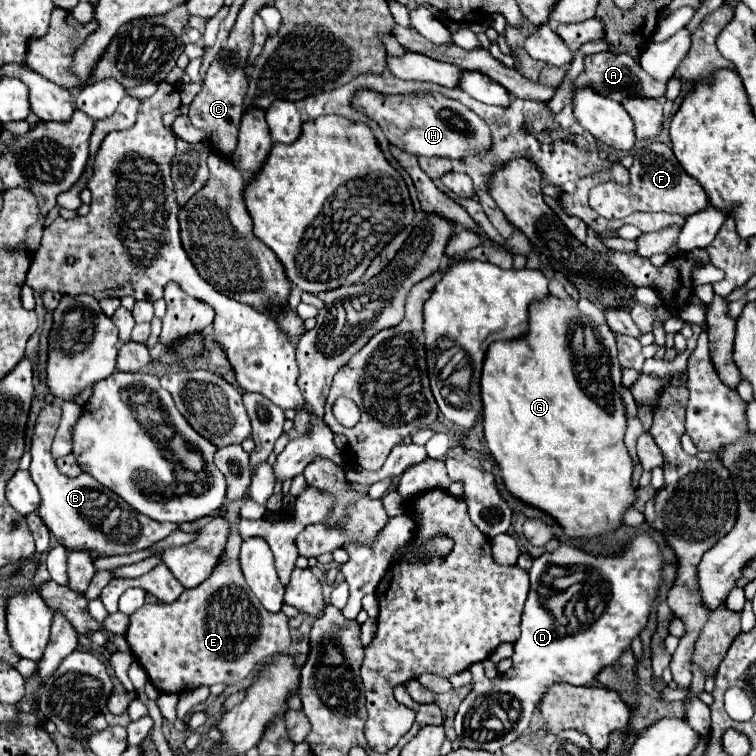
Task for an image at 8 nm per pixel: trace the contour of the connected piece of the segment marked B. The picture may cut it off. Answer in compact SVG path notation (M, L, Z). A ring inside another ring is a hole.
M46 404L40 410L34 426L32 444L30 444L30 454L32 454L30 476L38 486L42 498L36 512L62 546L74 550L90 548L104 556L112 556L112 554L144 550L150 544L166 538L172 530L176 530L176 524L156 522L152 518L142 516L140 512L130 508L130 504L126 504L120 496L116 496L112 490L98 484L98 480L94 480L90 474L80 474L76 478L64 476L56 468L54 458L50 456L50 444L58 428L58 420L60 420L60 406L54 408L52 404Z

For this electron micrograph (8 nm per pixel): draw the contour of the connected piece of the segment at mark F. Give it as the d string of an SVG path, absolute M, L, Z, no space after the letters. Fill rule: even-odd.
M656 140L636 150L634 164L630 168L630 186L616 186L610 182L600 184L590 192L590 206L606 220L620 220L630 212L638 212L638 210L690 216L694 212L700 212L704 206L708 206L708 196L704 188L698 184L698 180L694 180L684 172L672 148Z

